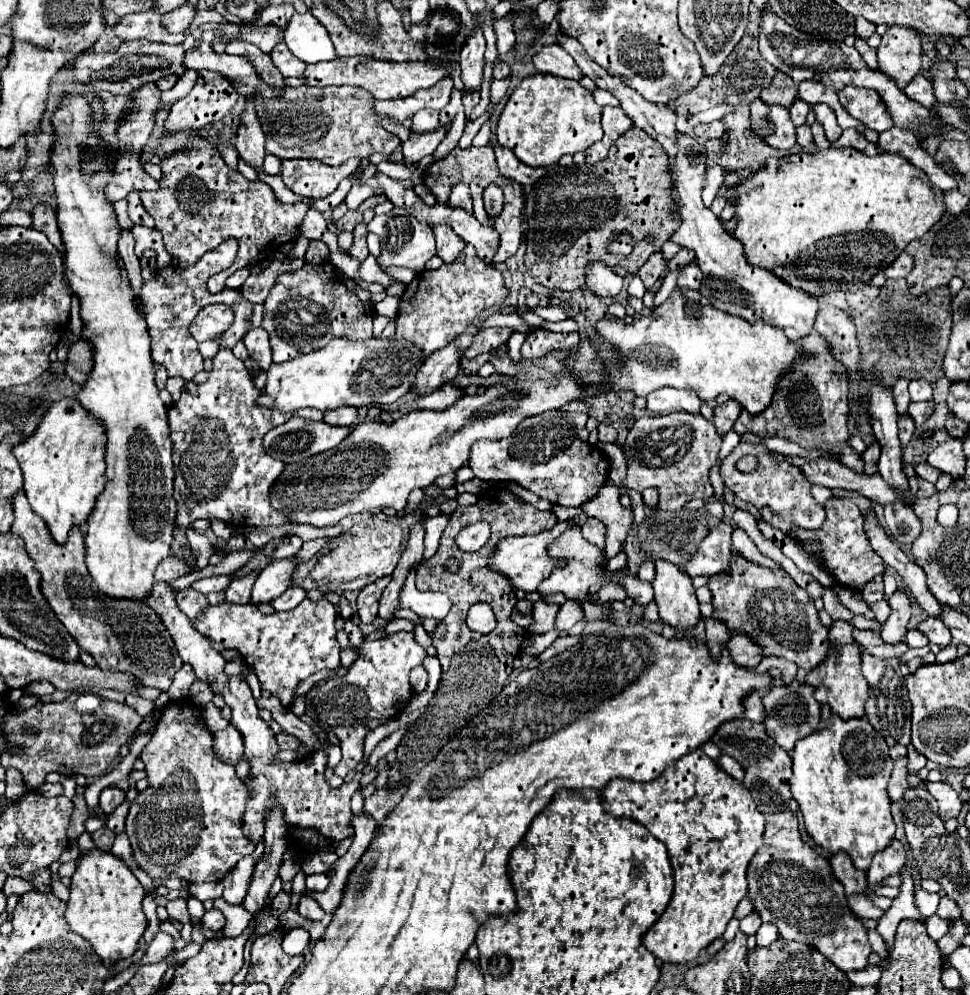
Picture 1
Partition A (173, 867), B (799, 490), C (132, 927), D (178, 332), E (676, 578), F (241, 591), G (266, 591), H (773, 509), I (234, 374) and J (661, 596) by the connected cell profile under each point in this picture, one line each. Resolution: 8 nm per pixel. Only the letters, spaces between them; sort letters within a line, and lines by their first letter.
A
B H
C
D
E J
F
G
I

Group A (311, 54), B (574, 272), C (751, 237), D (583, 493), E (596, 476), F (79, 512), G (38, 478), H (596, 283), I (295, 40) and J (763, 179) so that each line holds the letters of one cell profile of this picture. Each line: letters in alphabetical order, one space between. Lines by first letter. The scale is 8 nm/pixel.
A I
B
C J
D E
F G
H

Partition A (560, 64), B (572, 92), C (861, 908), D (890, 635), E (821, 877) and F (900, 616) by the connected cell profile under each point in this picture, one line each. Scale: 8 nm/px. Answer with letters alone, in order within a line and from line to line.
A
B
C
D F
E

